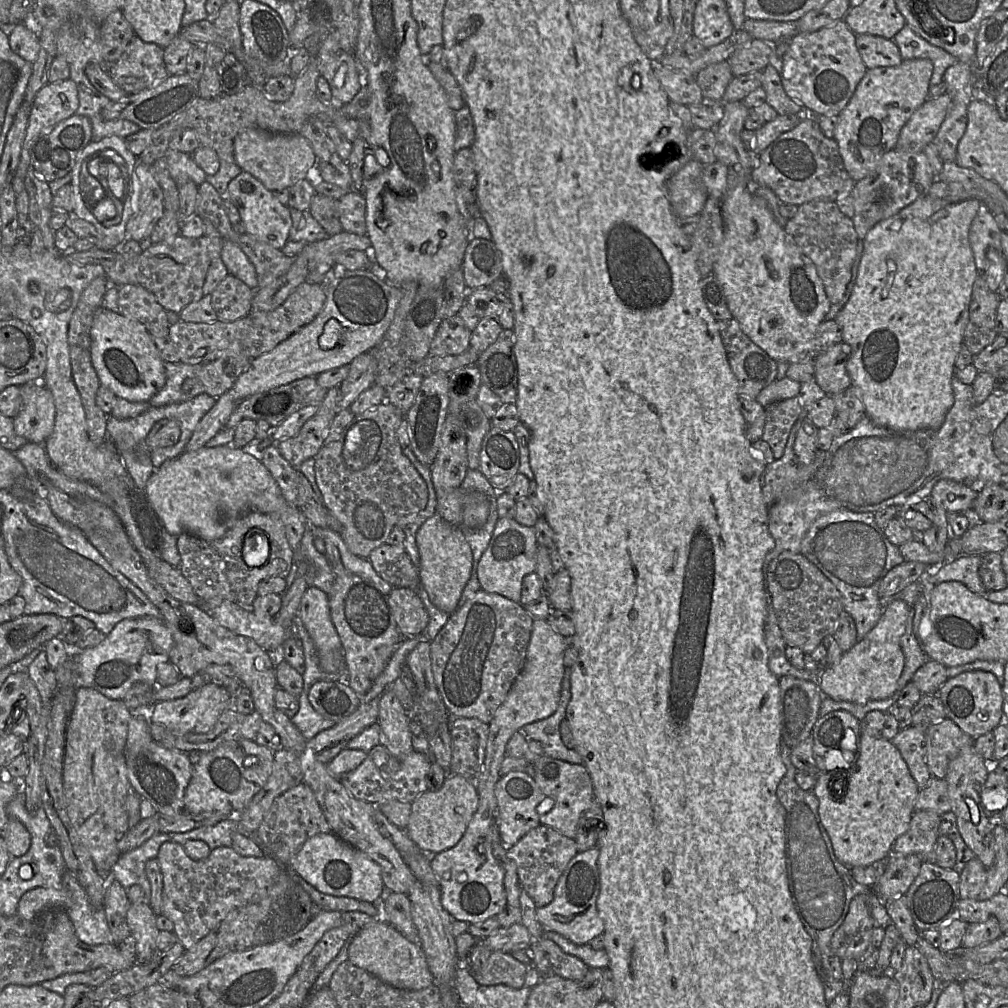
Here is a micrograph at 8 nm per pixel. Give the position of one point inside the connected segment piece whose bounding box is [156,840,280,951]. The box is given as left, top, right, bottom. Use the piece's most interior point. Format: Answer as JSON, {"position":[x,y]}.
{"position":[197,895]}

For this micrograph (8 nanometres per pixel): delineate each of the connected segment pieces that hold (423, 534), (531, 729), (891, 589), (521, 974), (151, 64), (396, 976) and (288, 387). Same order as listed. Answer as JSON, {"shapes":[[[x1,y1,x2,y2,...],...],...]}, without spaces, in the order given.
{"shapes":[[[434,514,418,530,416,544,420,555,419,578,431,603,451,615,459,601,472,571,473,555,461,527,455,526,440,515]],[[565,667,556,711,548,718,523,726,520,732,528,740,540,742,545,756,584,766,582,757,575,750,568,749,560,736,560,723,565,718,567,705,571,698,570,676,571,668]],[[904,561,893,567,880,584,880,599,889,598,911,583,919,581,926,569,927,565,918,561]],[[493,951,490,954,485,967,481,968,478,971,471,971,471,975,479,984,484,986,504,984,506,986,518,989,525,986,525,975,528,966,533,965,527,965,520,962,519,960,515,959,511,955,511,953,506,953,502,951]],[[136,35,107,73,127,94,151,88,169,76,163,60,163,48,143,42]],[[375,918,353,936,348,961,399,989,421,990,433,984,433,976,419,943,409,941,384,918]],[[305,377,291,383,259,392,237,403,223,429,234,429,244,419,265,420,277,427,291,414,306,406,320,406,328,390,318,385,316,377]]]}

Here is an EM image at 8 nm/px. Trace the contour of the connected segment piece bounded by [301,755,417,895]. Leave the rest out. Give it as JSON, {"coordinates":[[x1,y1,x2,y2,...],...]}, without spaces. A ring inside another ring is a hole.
{"coordinates":[[301,755,303,782,315,794,317,802,331,828,331,833,351,846,365,852,381,868,384,886,392,892,408,894,417,878,411,872,393,843,379,831,375,821,376,805,353,797,327,770,327,764,315,760,313,755]]}

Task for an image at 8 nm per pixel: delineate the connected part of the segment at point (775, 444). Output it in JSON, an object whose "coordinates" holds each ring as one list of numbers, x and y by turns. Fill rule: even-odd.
{"coordinates":[[798,395,765,407,765,425,761,439,768,443,775,459,782,457,790,430,801,411]]}

